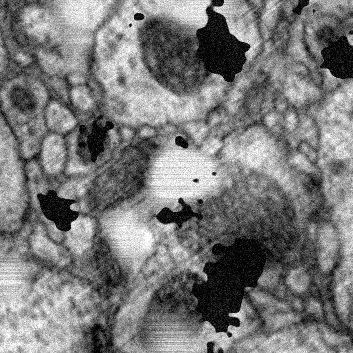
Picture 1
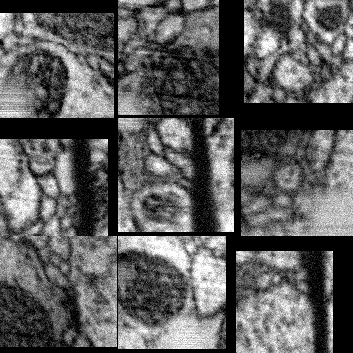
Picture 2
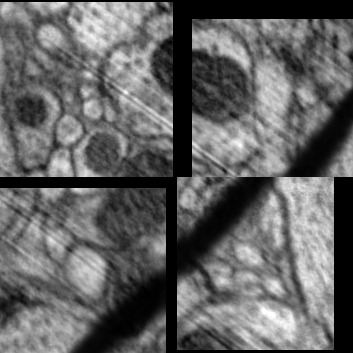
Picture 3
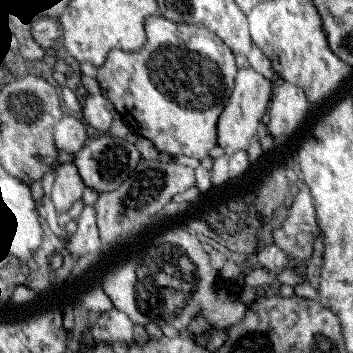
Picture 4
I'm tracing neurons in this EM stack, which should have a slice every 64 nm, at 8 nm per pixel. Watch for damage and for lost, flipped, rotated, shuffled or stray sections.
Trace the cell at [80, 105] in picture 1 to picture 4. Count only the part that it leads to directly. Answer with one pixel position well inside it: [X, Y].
[99, 112]

